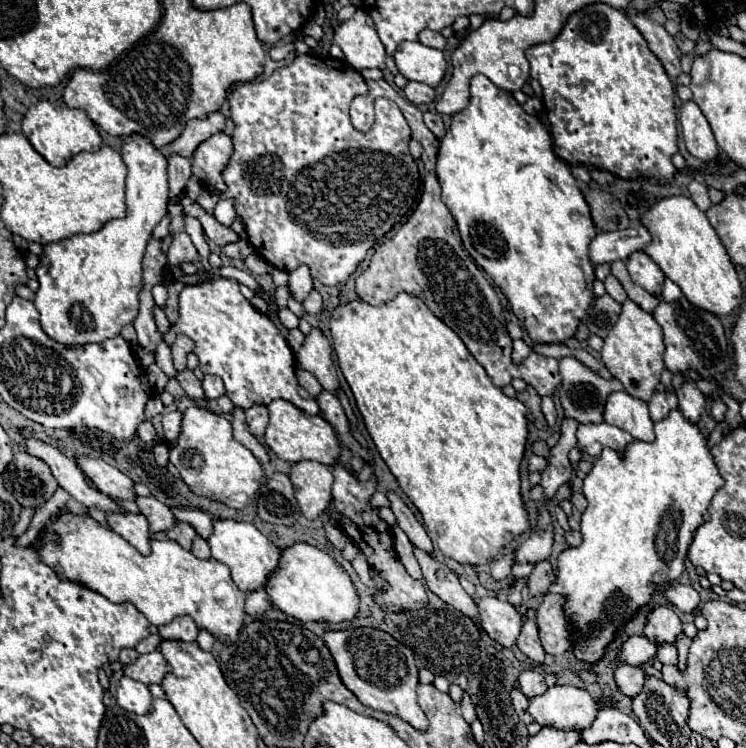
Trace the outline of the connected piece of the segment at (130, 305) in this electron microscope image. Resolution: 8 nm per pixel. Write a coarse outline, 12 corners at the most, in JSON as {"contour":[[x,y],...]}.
{"contour":[[125,140],[127,216],[43,246],[35,308],[63,346],[119,336],[167,214],[167,160]]}

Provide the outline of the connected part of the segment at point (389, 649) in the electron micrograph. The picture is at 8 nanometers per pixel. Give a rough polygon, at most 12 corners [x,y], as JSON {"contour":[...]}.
{"contour":[[373,628],[327,630],[343,684],[361,704],[417,730],[409,648]]}

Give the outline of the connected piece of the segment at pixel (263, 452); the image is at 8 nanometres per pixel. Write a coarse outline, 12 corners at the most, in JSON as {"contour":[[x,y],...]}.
{"contour":[[235,408],[233,438],[247,446],[261,464],[269,462],[267,448],[249,432],[245,412]]}

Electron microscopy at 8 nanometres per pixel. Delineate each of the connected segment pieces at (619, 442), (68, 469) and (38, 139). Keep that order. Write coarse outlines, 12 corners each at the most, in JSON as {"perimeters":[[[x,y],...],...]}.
{"perimeters":[[[601,424],[577,428],[577,446],[597,458],[603,448],[625,452],[625,430]],[[25,438],[29,454],[45,460],[65,488],[83,506],[101,512],[125,508],[89,486],[75,460],[51,444]],[[63,100],[37,102],[23,134],[53,166],[101,134],[87,112]]]}

